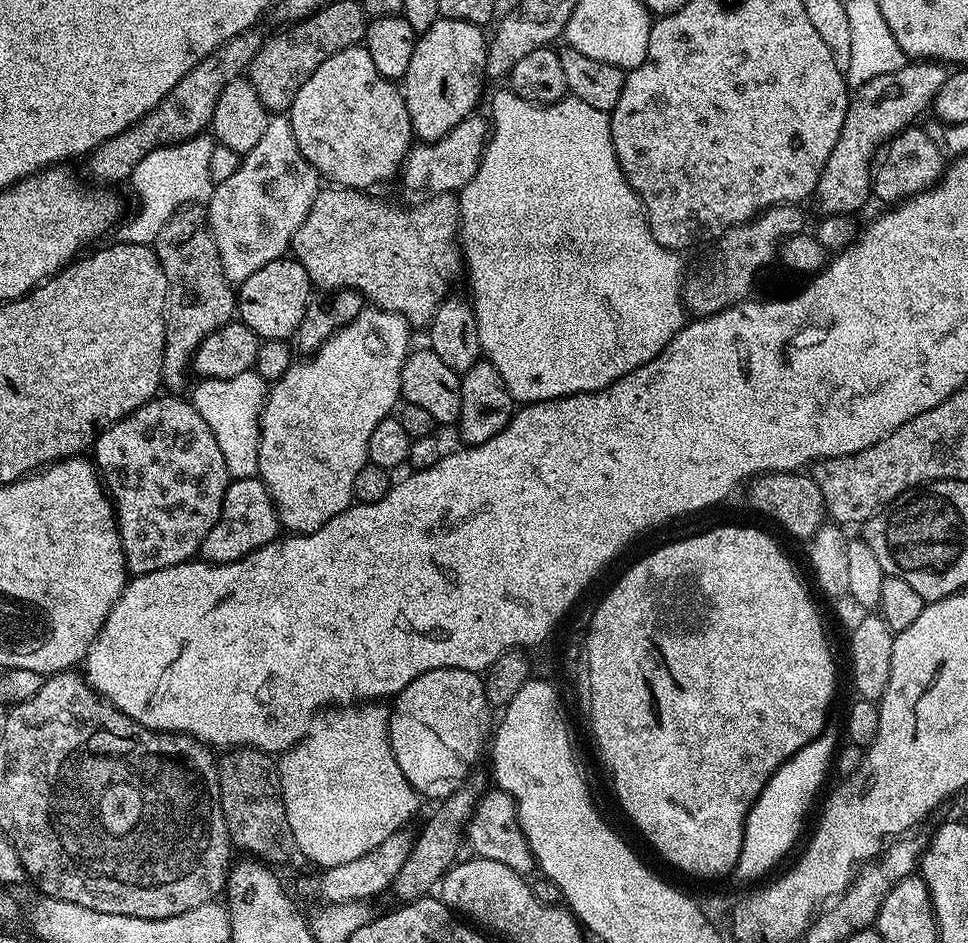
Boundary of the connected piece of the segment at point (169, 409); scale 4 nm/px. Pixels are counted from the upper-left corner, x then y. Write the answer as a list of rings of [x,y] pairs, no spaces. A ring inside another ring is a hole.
[[[180,394],[164,395],[157,395],[117,424],[111,424],[94,441],[96,471],[110,493],[124,551],[124,566],[132,576],[150,574],[193,559],[214,522],[218,522],[230,483],[226,458],[222,458],[222,450],[218,450],[218,442],[214,442],[210,426],[202,422],[202,414],[198,414],[191,399],[176,396]]]

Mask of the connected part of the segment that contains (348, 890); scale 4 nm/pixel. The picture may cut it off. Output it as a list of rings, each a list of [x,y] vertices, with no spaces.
[[[404,830],[396,832],[374,850],[362,854],[362,858],[354,858],[354,862],[342,862],[342,866],[323,869],[319,873],[321,876],[312,876],[305,882],[305,890],[321,896],[324,904],[349,904],[352,900],[371,901],[371,896],[386,892],[391,887],[394,878],[398,876],[398,870],[402,870],[406,858],[410,858],[414,840],[406,833]]]

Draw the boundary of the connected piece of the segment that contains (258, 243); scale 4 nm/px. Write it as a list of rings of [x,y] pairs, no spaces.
[[[273,115],[254,150],[243,153],[234,175],[213,187],[206,205],[208,228],[218,246],[225,278],[238,286],[266,262],[281,259],[291,249],[292,236],[320,191],[322,177],[298,148],[292,123],[287,115]]]

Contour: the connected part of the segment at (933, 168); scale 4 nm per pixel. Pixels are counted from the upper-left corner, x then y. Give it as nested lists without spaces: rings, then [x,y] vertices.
[[[923,127],[905,128],[883,145],[874,164],[871,195],[875,199],[877,196],[884,206],[895,206],[901,200],[917,196],[920,192],[925,192],[927,188],[937,184],[944,174],[945,167],[946,157],[940,151],[940,145],[930,139]]]

